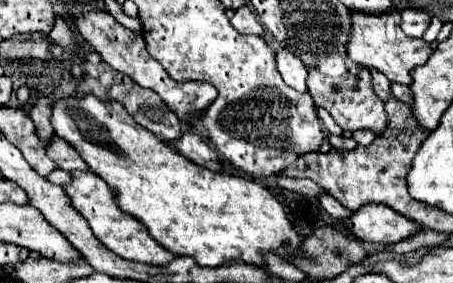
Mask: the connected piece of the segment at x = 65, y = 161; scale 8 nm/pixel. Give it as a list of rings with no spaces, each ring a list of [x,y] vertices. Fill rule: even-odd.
[[[54,136],[50,146],[48,146],[48,158],[52,158],[66,172],[88,170],[88,166],[82,160],[82,156],[64,138],[58,138],[58,136]]]

